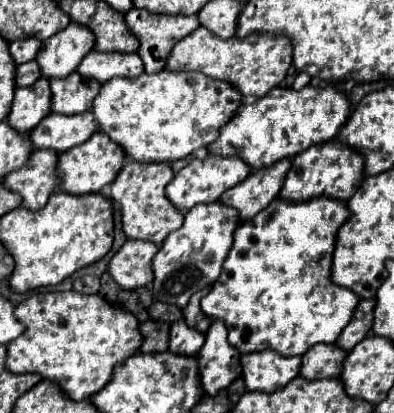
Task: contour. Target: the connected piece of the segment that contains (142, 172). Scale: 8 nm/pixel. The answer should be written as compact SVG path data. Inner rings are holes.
M127 162L117 174L113 180L111 198L121 204L123 232L127 238L151 240L161 246L169 232L177 230L183 224L183 214L169 202L169 198L165 198L165 186L173 180L173 176L173 168L167 162L161 166L141 166L141 162Z

